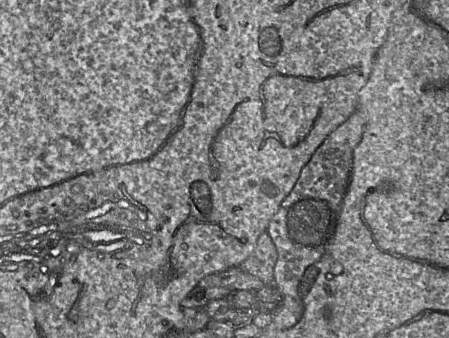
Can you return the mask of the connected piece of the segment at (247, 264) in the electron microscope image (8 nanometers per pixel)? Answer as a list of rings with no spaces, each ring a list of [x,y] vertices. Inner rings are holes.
[[[265,231],[259,236],[250,256],[237,267],[259,278],[265,285],[273,285],[277,257],[276,246],[268,232]]]

